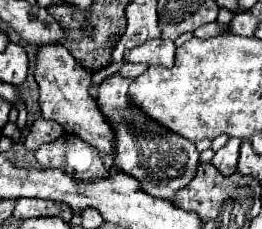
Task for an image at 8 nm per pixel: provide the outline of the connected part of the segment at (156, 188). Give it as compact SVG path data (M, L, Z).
M113 74L99 84L95 94L101 114L109 120L113 132L117 132L117 148L113 148L113 166L137 178L141 190L149 196L169 200L177 194L177 190L181 190L193 180L193 174L197 172L199 164L199 152L195 150L195 144L189 144L189 140L181 140L181 136L169 132L167 128L161 128L161 124L153 124L153 120L141 116L141 112L137 112L137 108L129 104L127 88L131 82L131 78Z

